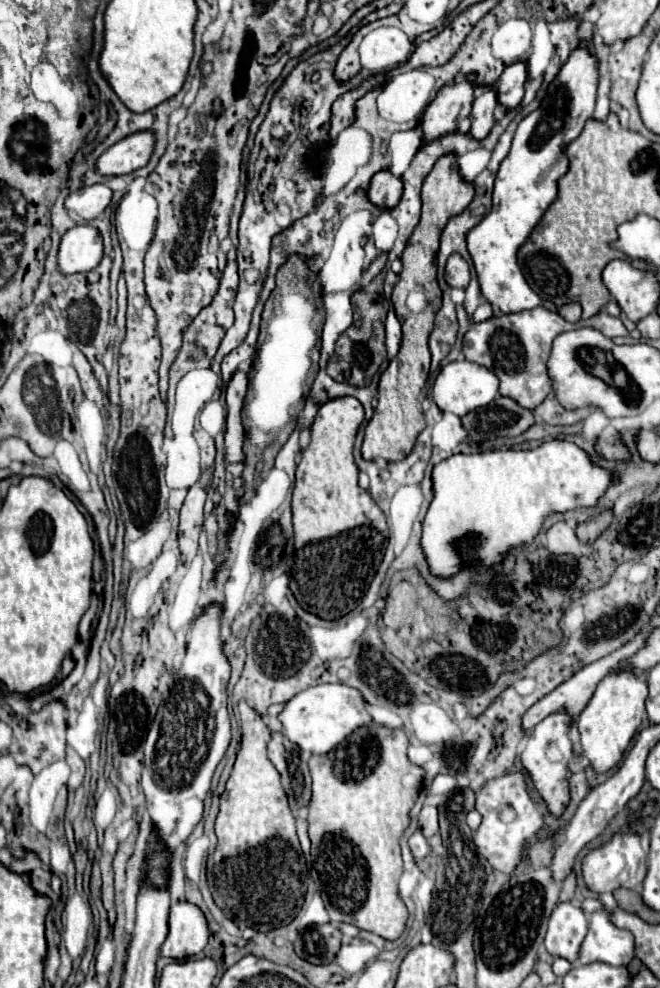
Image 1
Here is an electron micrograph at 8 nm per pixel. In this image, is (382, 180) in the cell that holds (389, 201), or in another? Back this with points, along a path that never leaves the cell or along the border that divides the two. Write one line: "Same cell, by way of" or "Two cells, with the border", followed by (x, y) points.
Same cell, by way of (392, 194)

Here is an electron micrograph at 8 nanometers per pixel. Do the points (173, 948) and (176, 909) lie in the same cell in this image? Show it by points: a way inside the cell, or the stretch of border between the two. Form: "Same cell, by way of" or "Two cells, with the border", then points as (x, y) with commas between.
Same cell, by way of (177, 929)

